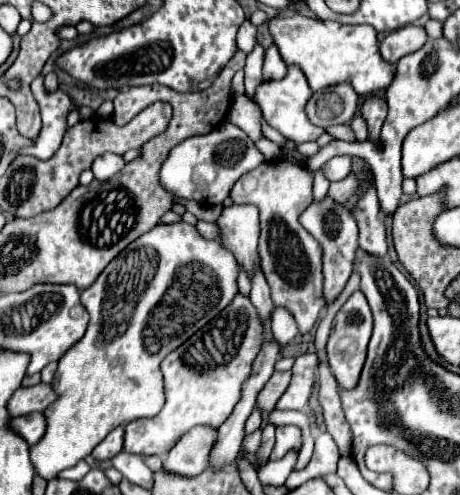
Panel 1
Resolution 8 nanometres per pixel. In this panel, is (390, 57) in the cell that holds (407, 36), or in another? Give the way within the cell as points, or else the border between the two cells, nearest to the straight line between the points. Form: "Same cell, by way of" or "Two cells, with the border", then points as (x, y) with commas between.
Same cell, by way of (391, 58)

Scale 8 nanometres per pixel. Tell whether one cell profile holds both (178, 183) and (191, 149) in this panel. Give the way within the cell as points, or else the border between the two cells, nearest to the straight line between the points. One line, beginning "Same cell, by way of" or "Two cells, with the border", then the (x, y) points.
Same cell, by way of (184, 166)

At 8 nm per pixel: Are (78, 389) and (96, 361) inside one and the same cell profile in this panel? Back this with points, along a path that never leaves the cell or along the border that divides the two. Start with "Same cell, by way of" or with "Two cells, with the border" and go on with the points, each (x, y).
Same cell, by way of (93, 379)

